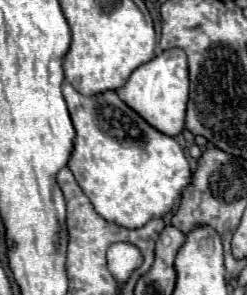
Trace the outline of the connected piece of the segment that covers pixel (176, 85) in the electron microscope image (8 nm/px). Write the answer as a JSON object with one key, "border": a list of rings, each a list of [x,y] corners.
{"border":[[[172,48],[172,50],[164,50],[162,54],[158,54],[150,62],[136,68],[130,74],[126,86],[120,88],[116,94],[134,112],[138,112],[142,118],[146,118],[146,122],[150,122],[150,126],[154,126],[156,130],[162,130],[164,134],[176,136],[184,130],[186,104],[188,104],[188,84],[190,84],[190,80],[188,80],[186,54],[180,48]]]}

